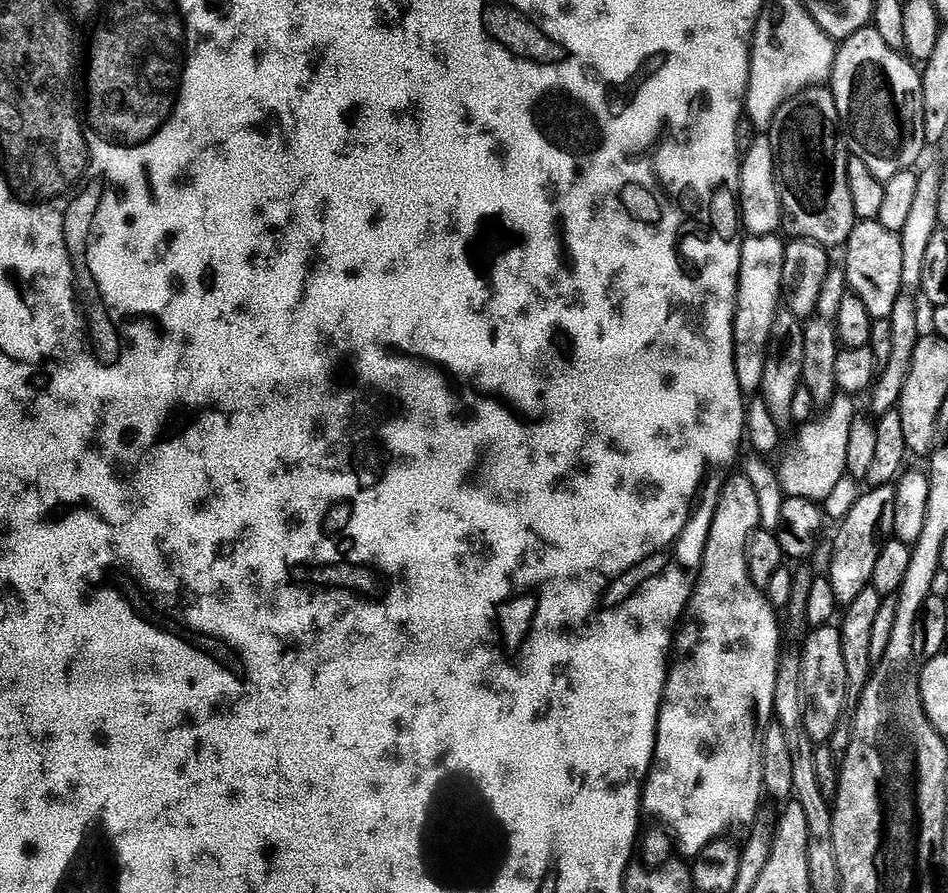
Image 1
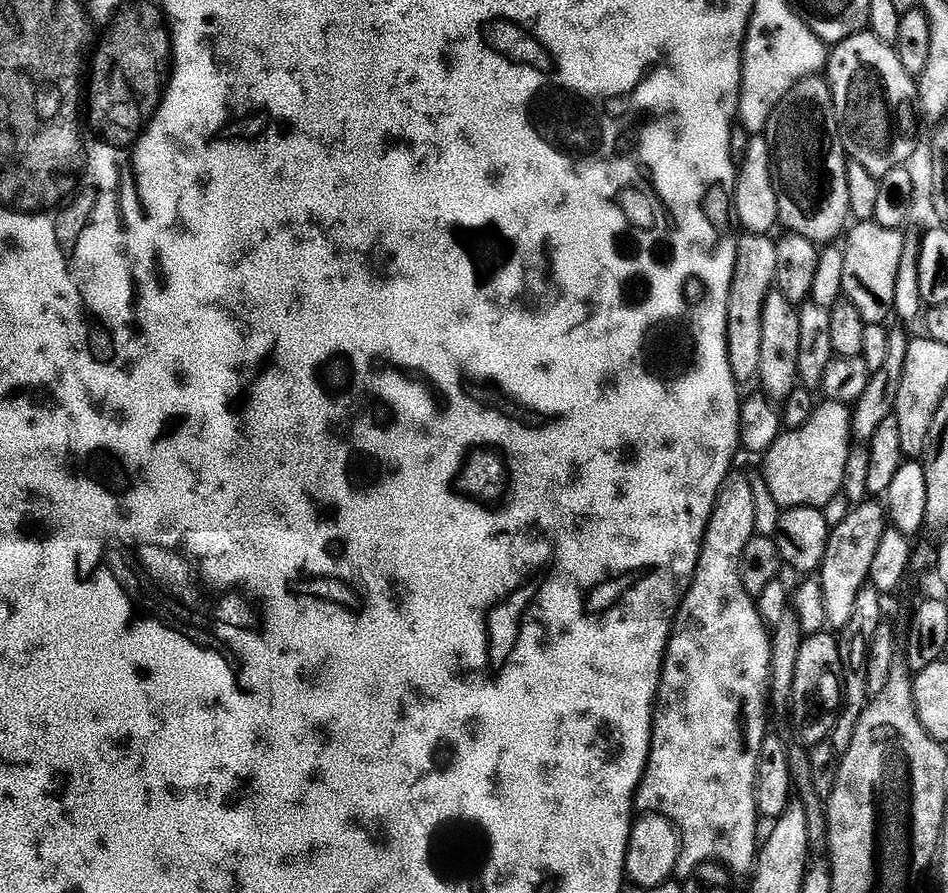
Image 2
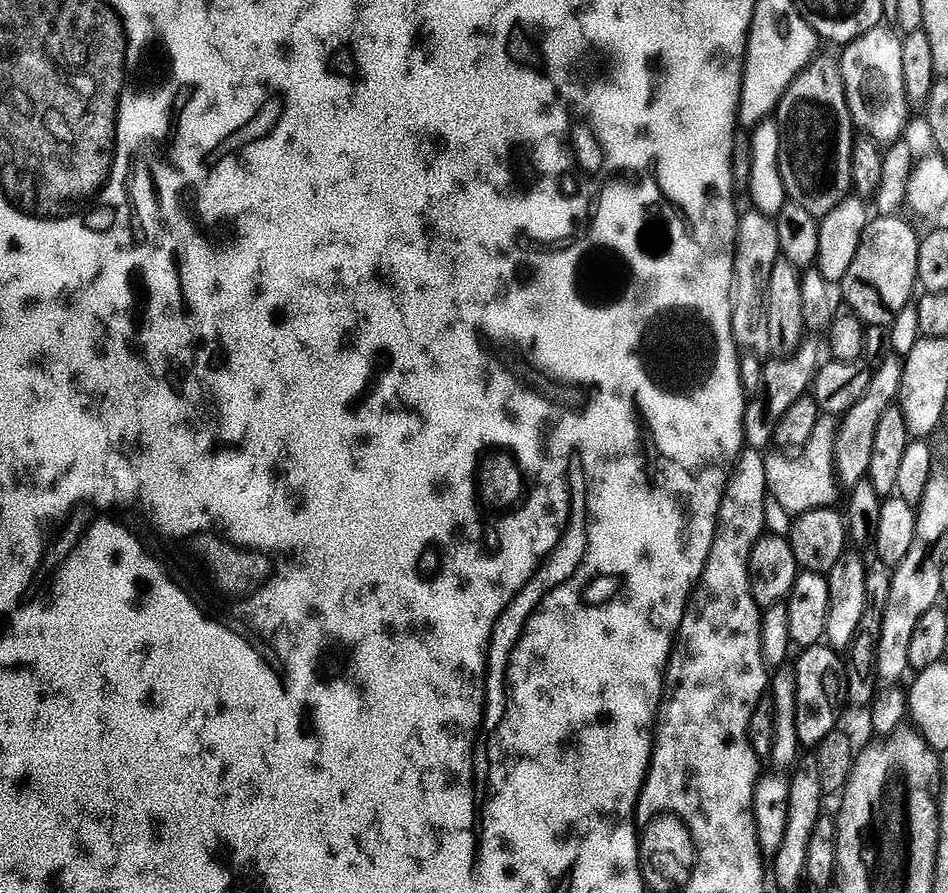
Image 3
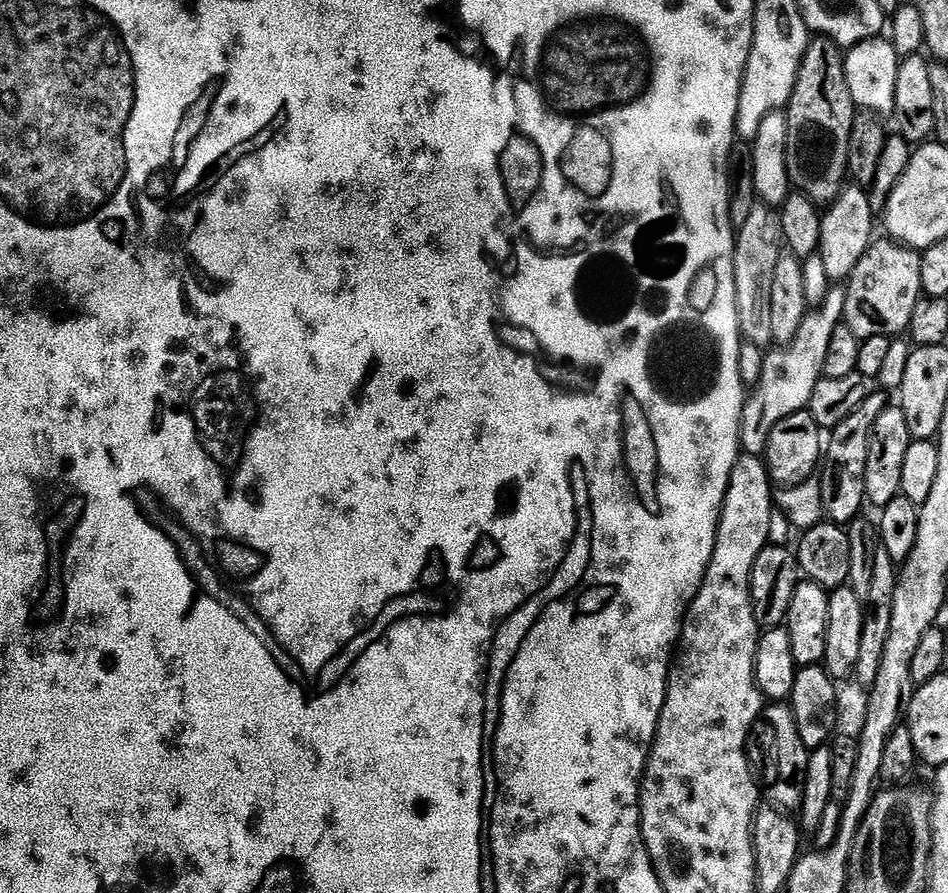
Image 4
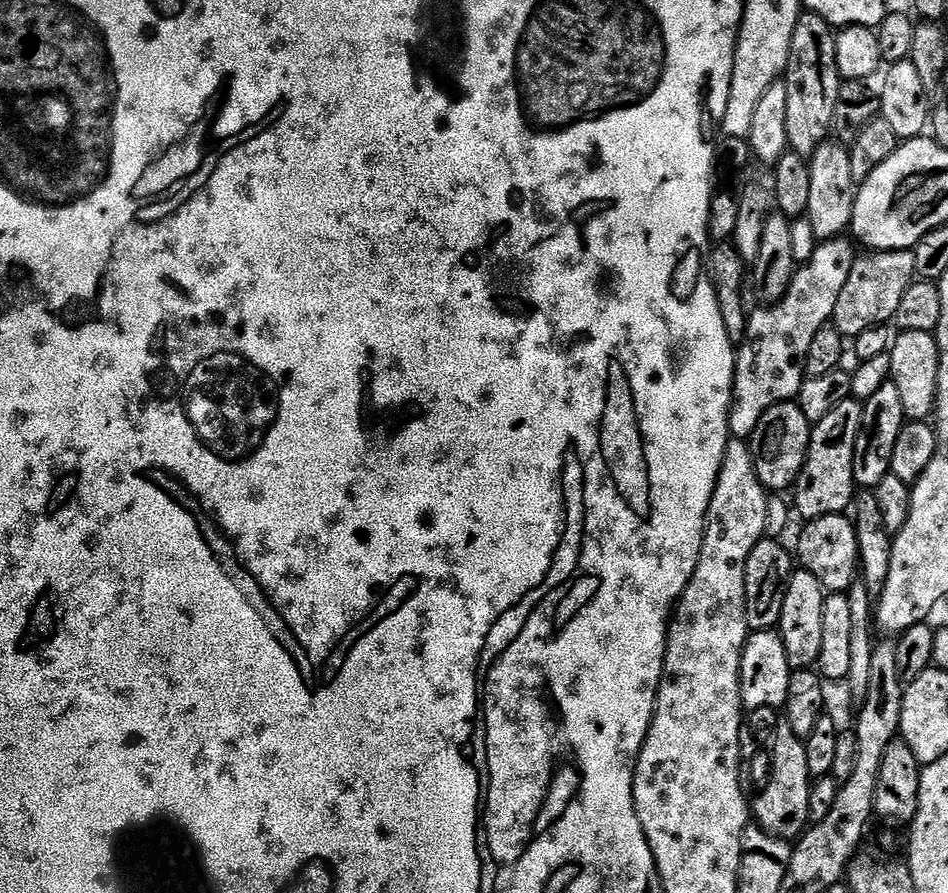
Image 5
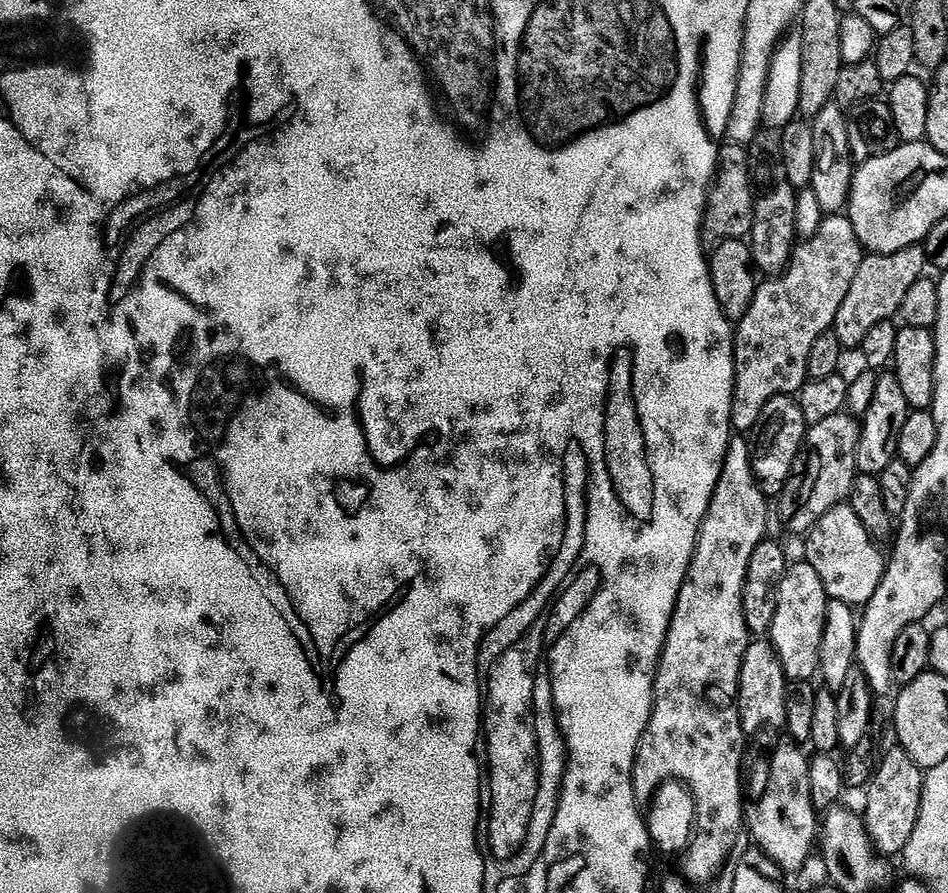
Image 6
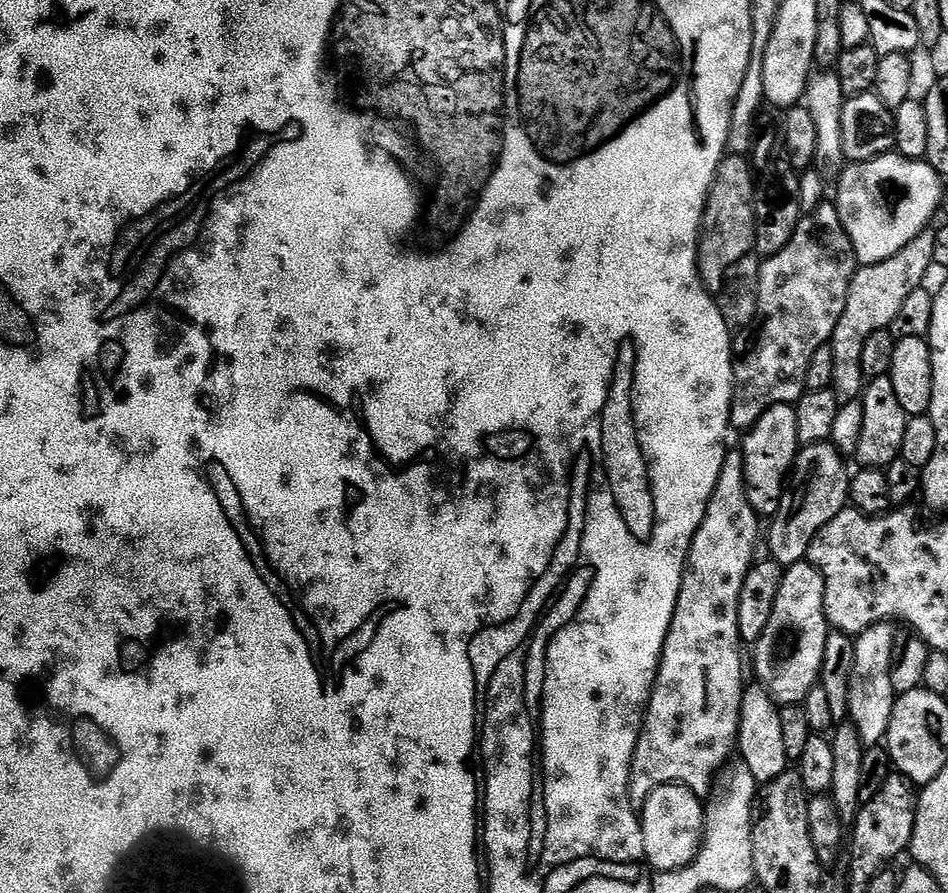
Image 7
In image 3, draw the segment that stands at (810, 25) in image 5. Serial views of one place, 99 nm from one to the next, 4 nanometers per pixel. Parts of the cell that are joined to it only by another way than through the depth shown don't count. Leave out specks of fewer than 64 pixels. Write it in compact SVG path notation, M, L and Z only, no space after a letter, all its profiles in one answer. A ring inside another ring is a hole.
M823 54L817 55L807 68L801 70L796 81L790 85L780 99L780 106L774 113L774 123L780 132L780 177L784 183L785 197L797 204L806 214L823 218L853 191L852 161L854 153L854 125L848 112L844 79L839 63Z

